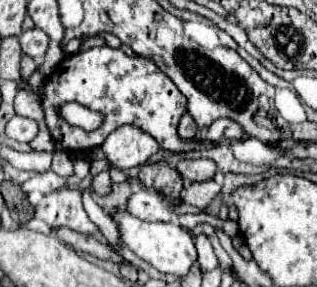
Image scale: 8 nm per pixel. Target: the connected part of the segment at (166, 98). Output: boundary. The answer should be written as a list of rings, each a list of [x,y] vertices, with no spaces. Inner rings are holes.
[[[108,45],[68,55],[44,83],[42,109],[44,121],[56,147],[66,153],[88,153],[92,147],[100,147],[104,139],[120,125],[140,127],[144,133],[152,135],[166,151],[194,151],[212,147],[212,143],[196,143],[194,139],[184,141],[178,137],[176,127],[180,123],[180,117],[187,111],[187,99],[178,91],[172,79],[156,67],[152,59],[138,55],[128,57],[122,49],[110,49]],[[70,101],[76,101],[92,111],[100,111],[104,115],[104,123],[90,133],[80,127],[68,125],[56,113],[56,109]]]

